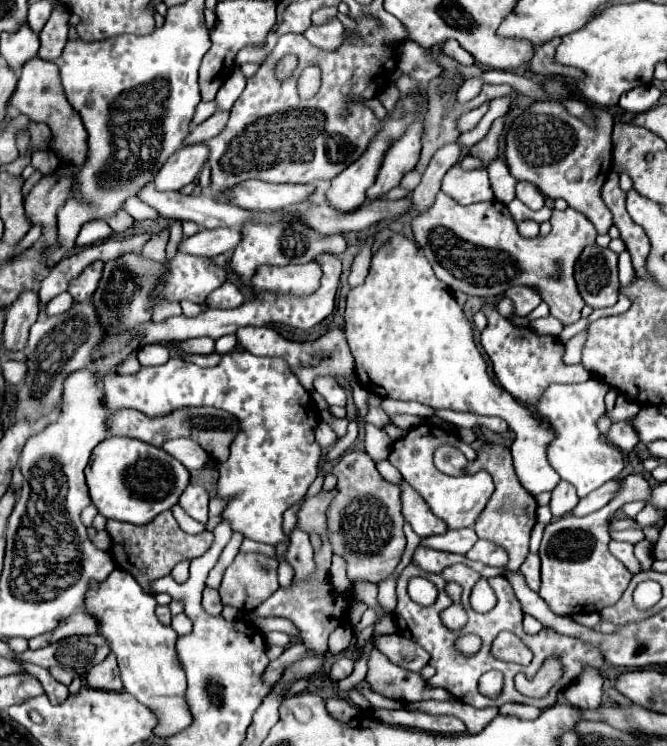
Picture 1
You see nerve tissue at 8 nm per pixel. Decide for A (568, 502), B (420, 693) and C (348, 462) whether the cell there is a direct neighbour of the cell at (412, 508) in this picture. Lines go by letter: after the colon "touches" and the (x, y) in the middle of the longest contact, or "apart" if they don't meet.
A: apart
B: apart
C: touches (400, 504)

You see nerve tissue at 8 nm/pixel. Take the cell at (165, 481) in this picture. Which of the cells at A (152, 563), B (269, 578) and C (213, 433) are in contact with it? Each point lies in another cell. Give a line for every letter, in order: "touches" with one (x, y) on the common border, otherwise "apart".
A: touches (138, 524)
B: apart
C: touches (136, 439)

